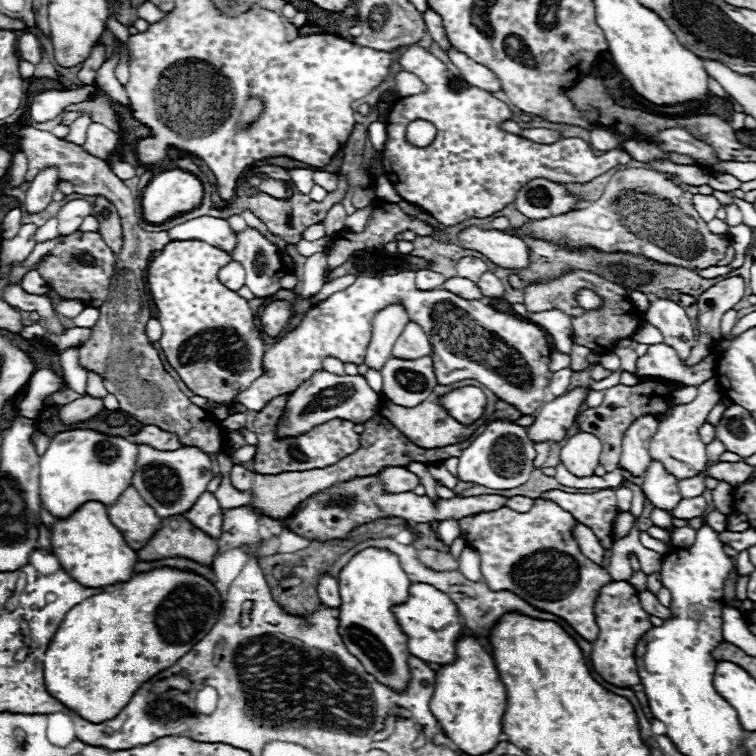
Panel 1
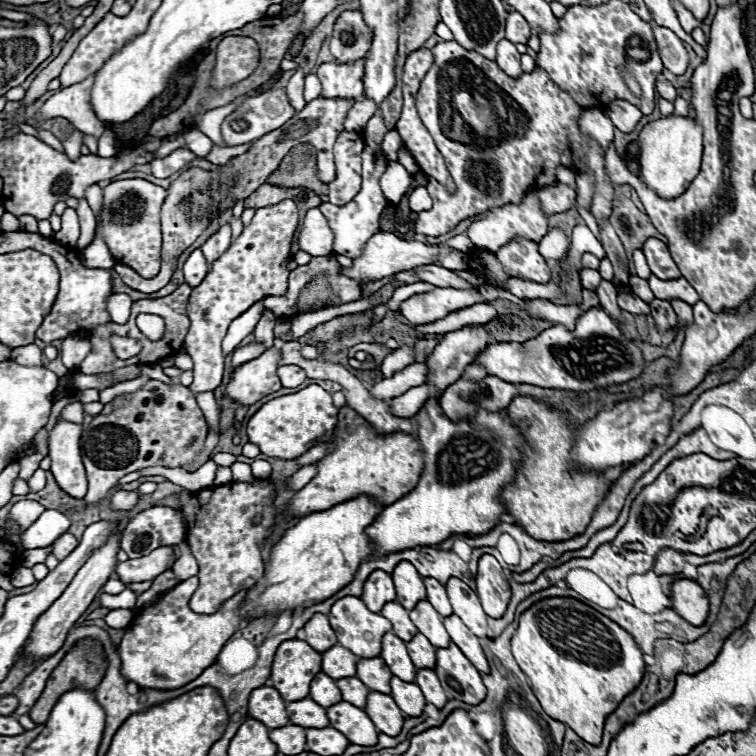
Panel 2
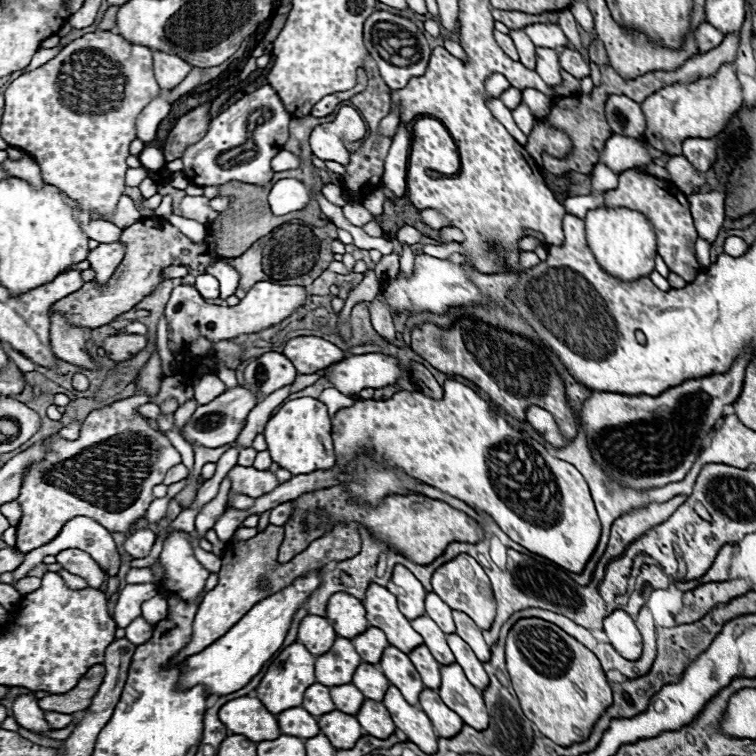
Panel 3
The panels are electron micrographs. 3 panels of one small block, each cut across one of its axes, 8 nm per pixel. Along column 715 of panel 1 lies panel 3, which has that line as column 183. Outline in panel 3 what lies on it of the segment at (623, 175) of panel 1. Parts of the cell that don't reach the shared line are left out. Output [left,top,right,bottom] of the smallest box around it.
[54,218,218,328]

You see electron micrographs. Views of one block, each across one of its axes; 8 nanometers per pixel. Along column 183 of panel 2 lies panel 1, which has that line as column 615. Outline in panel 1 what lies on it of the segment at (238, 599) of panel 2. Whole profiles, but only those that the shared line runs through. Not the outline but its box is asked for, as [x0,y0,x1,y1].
[590,580,654,688]

